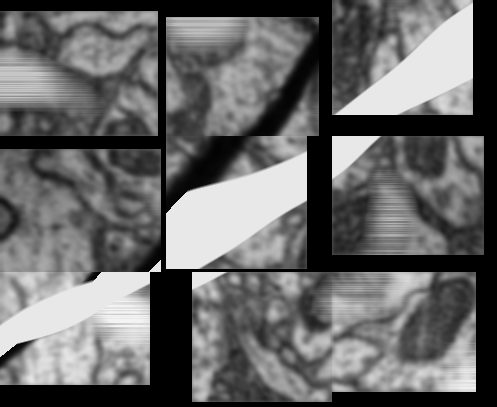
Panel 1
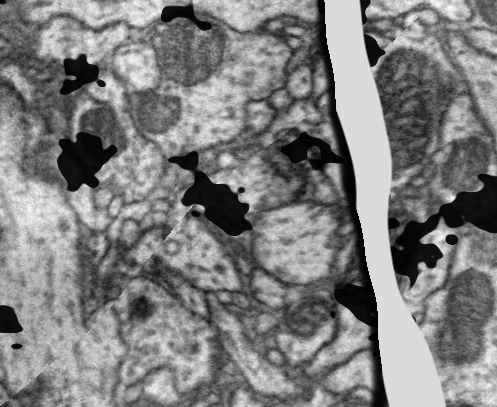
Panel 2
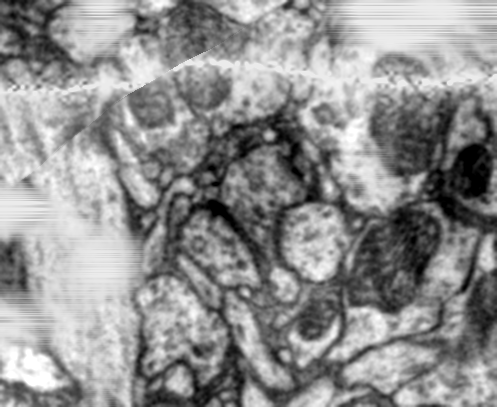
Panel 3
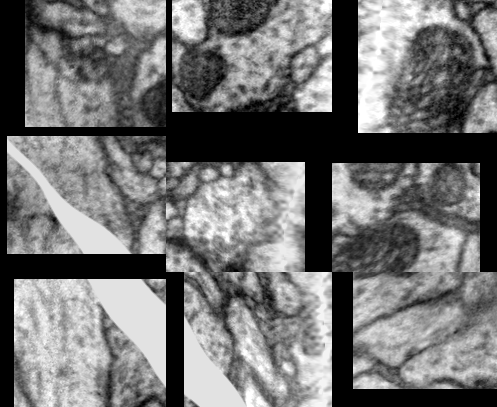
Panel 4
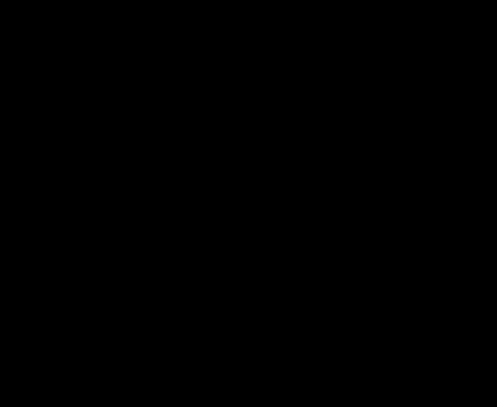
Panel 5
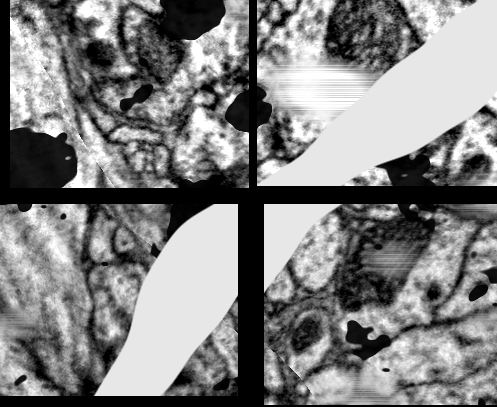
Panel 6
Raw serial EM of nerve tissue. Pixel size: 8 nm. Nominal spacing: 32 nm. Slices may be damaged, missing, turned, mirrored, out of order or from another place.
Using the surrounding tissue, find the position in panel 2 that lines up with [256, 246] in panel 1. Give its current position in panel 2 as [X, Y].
[299, 262]

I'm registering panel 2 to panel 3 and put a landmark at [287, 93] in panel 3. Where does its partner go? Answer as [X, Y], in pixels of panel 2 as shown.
[242, 120]

